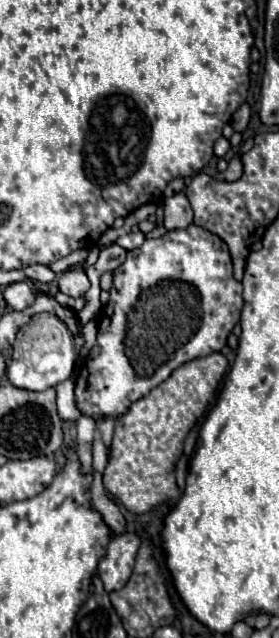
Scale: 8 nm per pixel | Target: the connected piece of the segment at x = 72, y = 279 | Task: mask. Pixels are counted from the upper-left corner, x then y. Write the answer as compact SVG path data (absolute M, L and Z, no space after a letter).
M69 269L59 277L59 291L69 297L83 297L89 289L89 279L83 269Z

